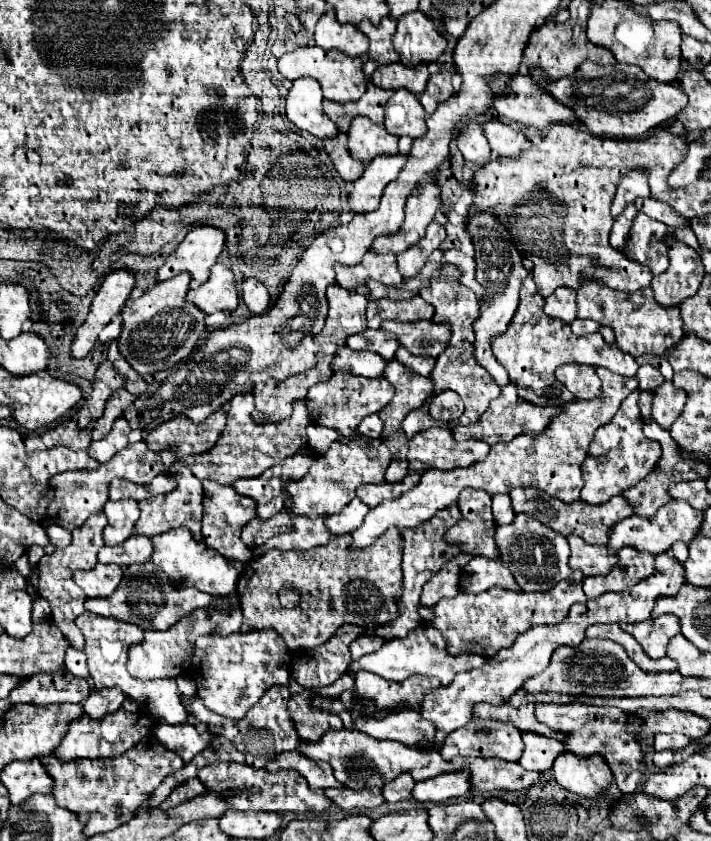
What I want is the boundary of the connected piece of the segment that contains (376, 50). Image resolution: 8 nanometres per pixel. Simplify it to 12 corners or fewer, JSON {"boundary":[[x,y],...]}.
{"boundary":[[385,17],[379,27],[359,23],[369,37],[369,59],[363,65],[367,79],[375,69],[397,63],[391,37],[397,19]]}

